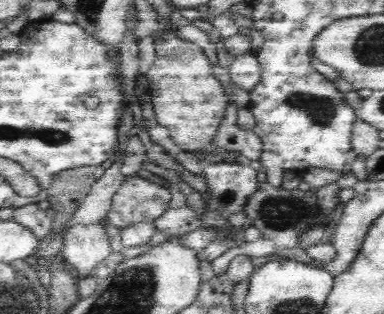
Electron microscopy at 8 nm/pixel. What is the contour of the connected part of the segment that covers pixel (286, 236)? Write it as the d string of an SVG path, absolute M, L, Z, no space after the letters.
M267 179L257 183L253 194L244 200L243 205L243 214L247 216L247 220L253 222L253 227L260 235L272 240L277 250L298 246L299 238L316 226L321 210L316 190L306 186L287 190L282 185L271 185Z

